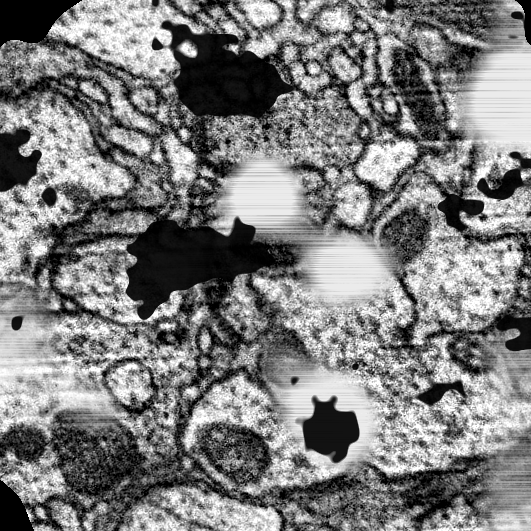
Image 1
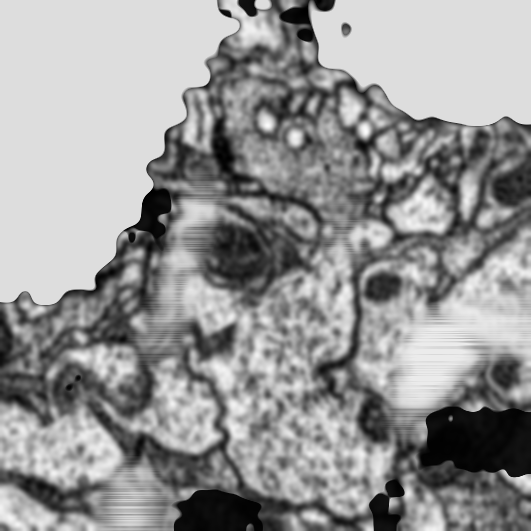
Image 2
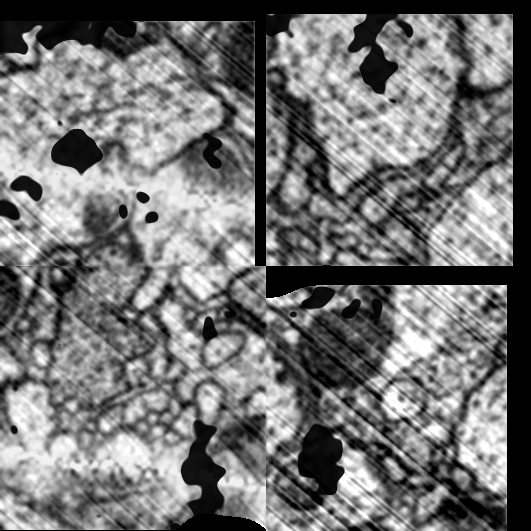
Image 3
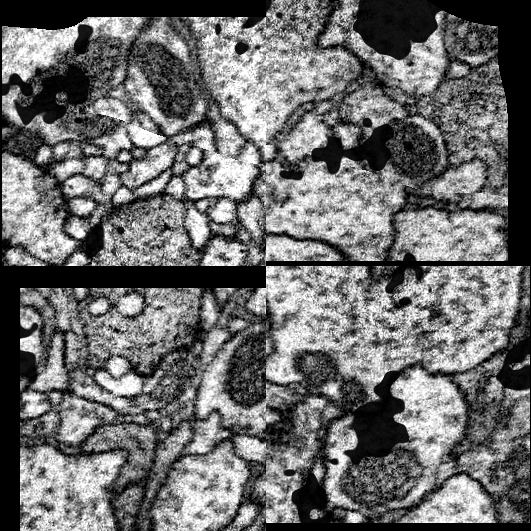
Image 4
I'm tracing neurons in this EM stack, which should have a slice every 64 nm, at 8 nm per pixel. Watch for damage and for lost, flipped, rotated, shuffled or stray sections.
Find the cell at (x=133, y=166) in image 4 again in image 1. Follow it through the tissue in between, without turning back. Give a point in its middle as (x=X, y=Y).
(x=345, y=69)

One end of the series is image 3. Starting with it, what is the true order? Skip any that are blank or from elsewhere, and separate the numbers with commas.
3, 1, 2, 4

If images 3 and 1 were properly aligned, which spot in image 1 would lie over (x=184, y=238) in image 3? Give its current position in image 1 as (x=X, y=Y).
(x=480, y=274)

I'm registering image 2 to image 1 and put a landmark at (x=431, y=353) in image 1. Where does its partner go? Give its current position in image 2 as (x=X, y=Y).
(x=343, y=403)

